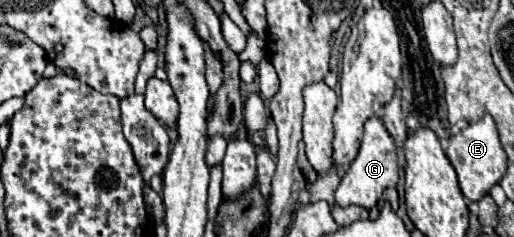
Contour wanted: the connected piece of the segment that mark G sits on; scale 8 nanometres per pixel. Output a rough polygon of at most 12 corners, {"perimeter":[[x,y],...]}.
{"perimeter":[[378,116],[336,188],[370,210],[398,182],[396,142]]}

